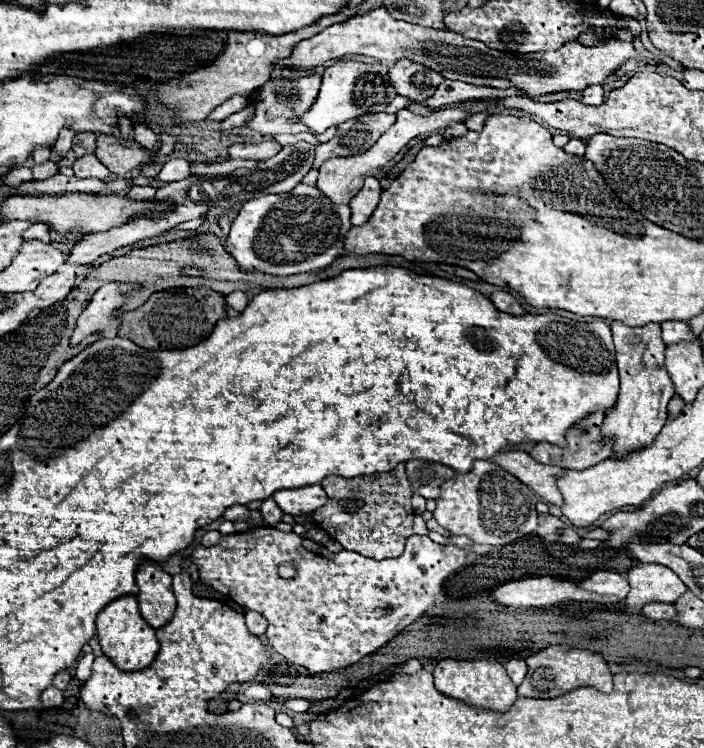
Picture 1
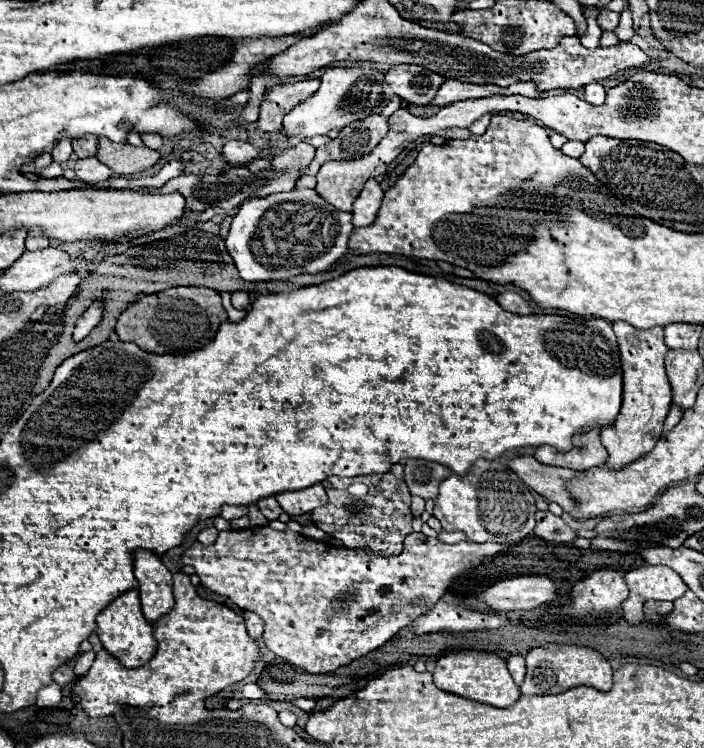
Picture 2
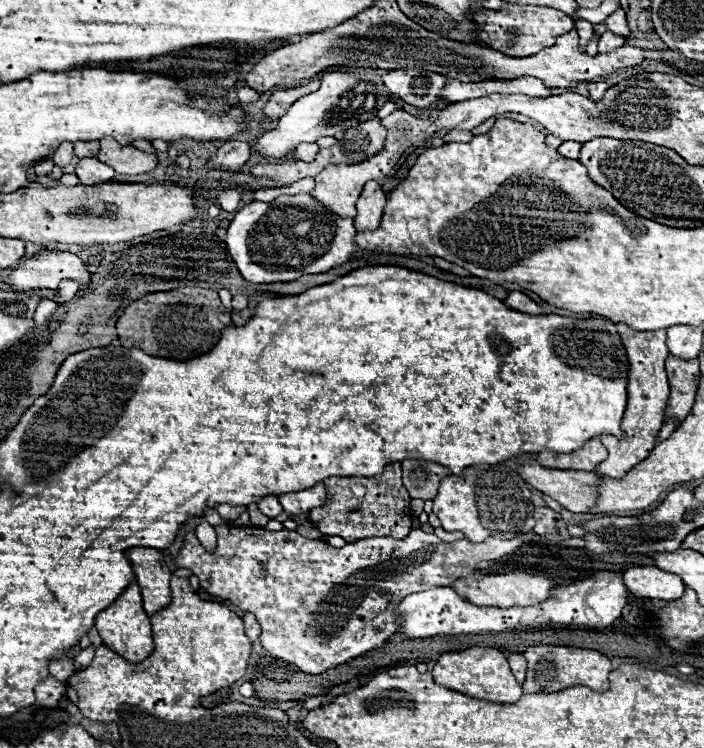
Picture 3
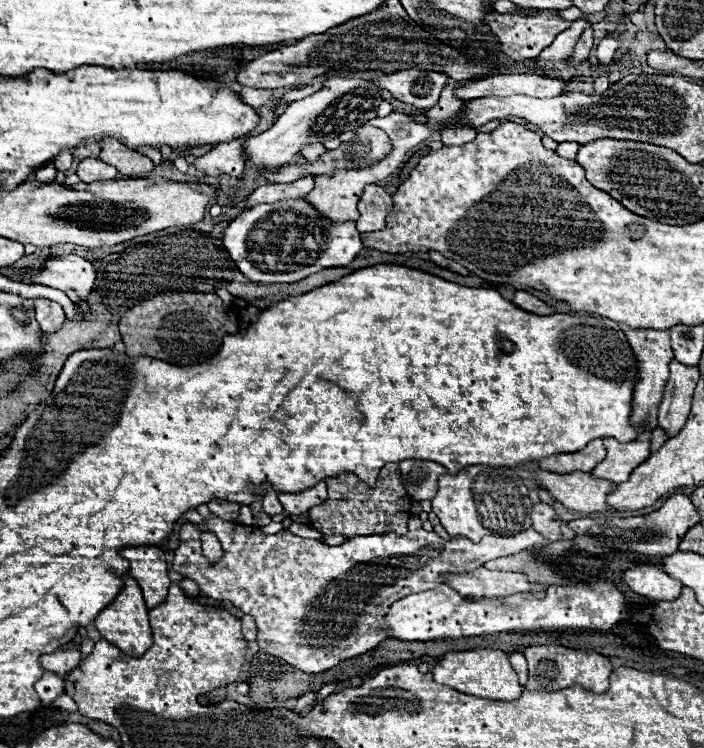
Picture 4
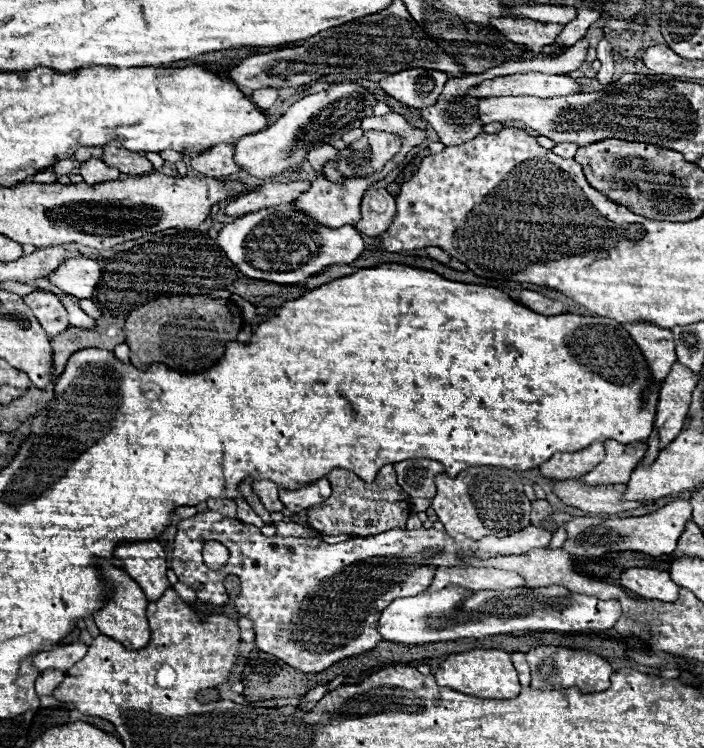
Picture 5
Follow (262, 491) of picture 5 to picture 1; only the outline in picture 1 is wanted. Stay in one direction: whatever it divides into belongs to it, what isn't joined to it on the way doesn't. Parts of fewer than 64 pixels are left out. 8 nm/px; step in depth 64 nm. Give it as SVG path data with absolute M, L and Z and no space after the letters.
M270 498L262 502L260 512L262 512L262 518L264 518L264 522L266 522L268 528L274 528L276 524L280 524L282 516L284 516L284 512L278 510L278 506L274 506L274 500L270 500Z

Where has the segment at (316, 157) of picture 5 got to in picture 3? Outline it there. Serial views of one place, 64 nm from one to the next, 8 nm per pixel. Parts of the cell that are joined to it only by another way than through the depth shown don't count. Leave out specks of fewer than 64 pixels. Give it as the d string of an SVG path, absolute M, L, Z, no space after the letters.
M302 142L298 148L294 148L294 152L288 156L288 162L310 162L314 160L314 156L318 154L318 146L316 144L308 144Z

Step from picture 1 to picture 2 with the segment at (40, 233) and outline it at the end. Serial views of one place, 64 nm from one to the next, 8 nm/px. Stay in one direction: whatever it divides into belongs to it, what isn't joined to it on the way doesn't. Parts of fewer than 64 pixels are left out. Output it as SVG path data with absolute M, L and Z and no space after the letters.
M32 228L25 239L25 248L36 250L36 248L48 248L48 238L42 234L40 228Z

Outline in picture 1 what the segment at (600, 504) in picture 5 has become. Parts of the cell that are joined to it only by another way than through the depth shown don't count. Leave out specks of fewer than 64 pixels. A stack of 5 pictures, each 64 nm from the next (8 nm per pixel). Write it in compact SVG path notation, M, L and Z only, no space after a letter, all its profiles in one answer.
M498 452L490 460L512 476L516 476L526 486L530 486L546 502L562 506L562 496L556 486L556 476L562 474L562 468L540 464L532 460L526 452Z

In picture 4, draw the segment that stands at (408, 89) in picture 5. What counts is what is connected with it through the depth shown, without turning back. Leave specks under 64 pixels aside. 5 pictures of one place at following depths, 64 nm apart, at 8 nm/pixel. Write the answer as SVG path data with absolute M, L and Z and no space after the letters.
M400 70L384 74L378 82L400 102L428 110L436 106L440 92L448 84L448 80L450 78L446 74L430 70Z

